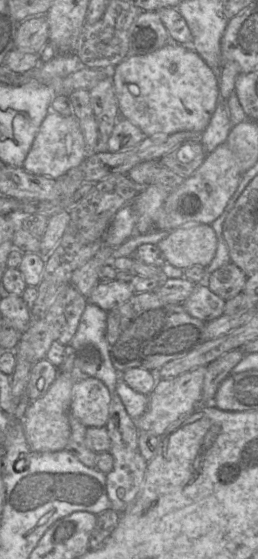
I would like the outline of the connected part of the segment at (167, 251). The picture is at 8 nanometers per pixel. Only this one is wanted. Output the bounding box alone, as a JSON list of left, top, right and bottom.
[157,223,217,267]

